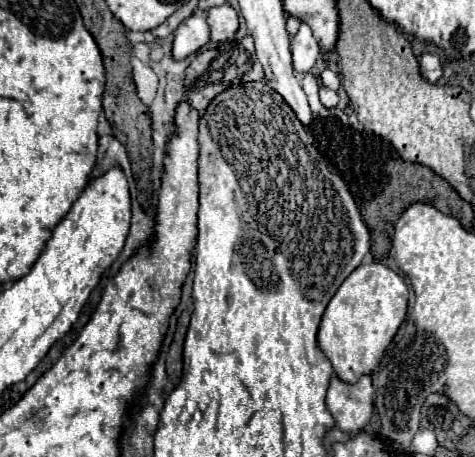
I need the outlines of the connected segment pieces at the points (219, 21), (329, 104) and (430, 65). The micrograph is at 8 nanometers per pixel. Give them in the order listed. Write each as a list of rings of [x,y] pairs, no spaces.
[[[221,4],[207,10],[205,18],[209,24],[211,42],[227,42],[235,38],[239,24],[237,24],[237,12],[233,10],[231,4]]]
[[[321,86],[319,96],[321,96],[321,104],[323,104],[325,108],[333,108],[333,106],[339,102],[337,92],[335,92],[335,90],[331,90],[331,88],[325,88],[325,86]]]
[[[423,54],[421,56],[421,74],[429,80],[429,82],[437,82],[443,76],[443,64],[441,58],[437,54]]]

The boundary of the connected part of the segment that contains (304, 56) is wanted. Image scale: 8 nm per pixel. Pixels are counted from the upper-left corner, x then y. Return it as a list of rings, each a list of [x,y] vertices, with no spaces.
[[[301,22],[299,32],[293,36],[291,52],[293,52],[293,68],[295,72],[301,72],[301,74],[309,72],[315,60],[319,58],[319,46],[311,34],[311,28],[305,22]]]

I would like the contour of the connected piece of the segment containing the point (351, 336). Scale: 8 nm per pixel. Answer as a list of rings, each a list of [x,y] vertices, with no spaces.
[[[383,262],[357,266],[339,286],[325,308],[317,340],[341,380],[355,382],[363,372],[371,374],[375,370],[385,348],[405,320],[407,296],[409,290],[405,280]]]

